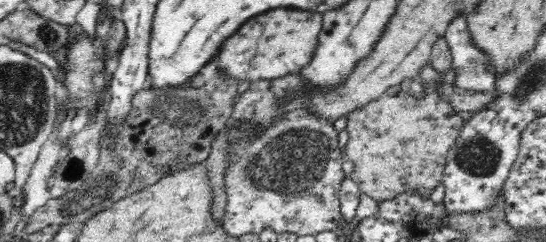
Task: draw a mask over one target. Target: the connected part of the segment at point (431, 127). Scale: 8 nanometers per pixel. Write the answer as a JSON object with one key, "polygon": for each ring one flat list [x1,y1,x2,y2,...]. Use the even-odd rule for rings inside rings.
{"polygon":[[428,62,420,70,418,79,426,92,424,98,414,98,399,89,399,85,395,85,383,92,379,98,371,100,348,116,346,130,349,139,343,150,345,160,353,162,353,171,348,174,348,177,357,184,363,194,371,196,376,202,395,198,397,194,407,192,407,190,414,190,422,198,430,198,433,189,442,180,449,148,455,144,457,136,461,132,463,121,459,113,454,110,447,99,443,99,435,90,439,84,454,85,455,69,451,68,446,73,439,73]]}

